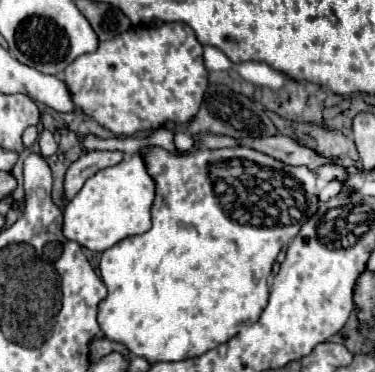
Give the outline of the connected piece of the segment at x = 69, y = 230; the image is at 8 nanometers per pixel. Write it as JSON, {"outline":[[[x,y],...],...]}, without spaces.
{"outline":[[[134,154],[128,162],[104,168],[86,180],[82,190],[64,208],[62,232],[68,240],[78,242],[82,248],[92,252],[104,252],[116,242],[144,234],[152,226],[150,206],[154,196],[154,184],[144,168],[140,154]]]}

